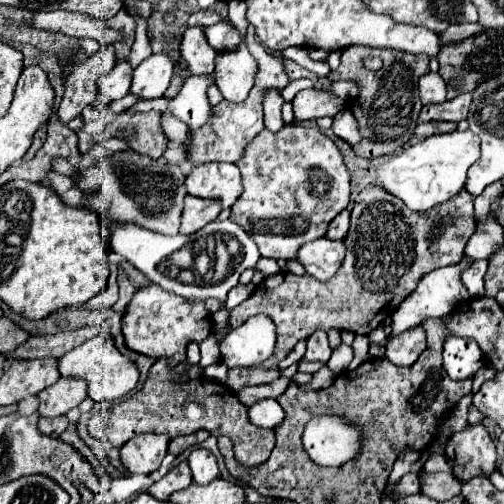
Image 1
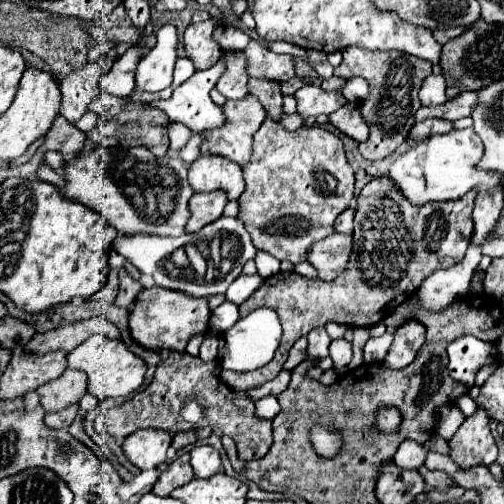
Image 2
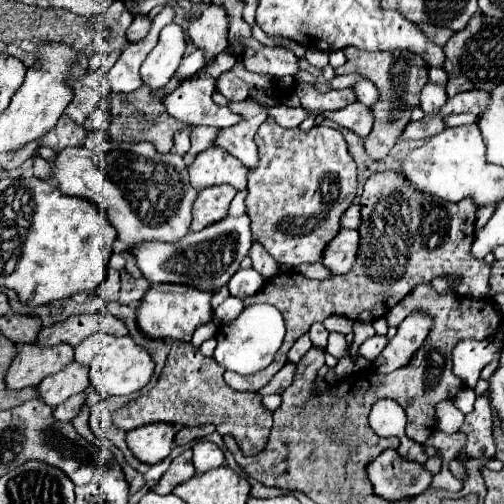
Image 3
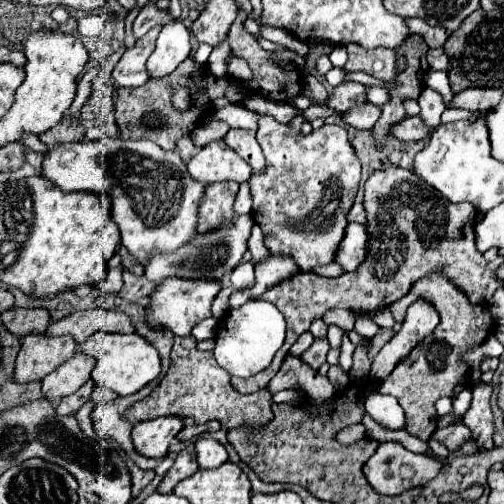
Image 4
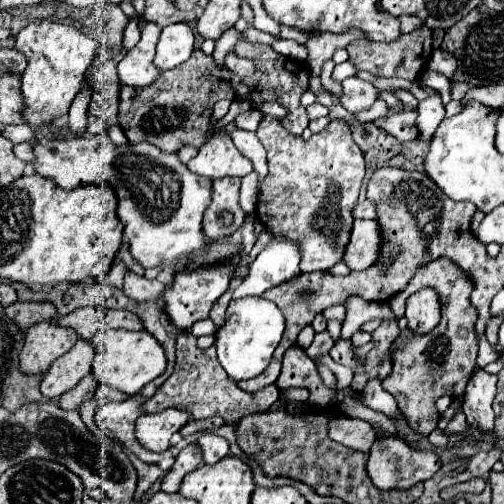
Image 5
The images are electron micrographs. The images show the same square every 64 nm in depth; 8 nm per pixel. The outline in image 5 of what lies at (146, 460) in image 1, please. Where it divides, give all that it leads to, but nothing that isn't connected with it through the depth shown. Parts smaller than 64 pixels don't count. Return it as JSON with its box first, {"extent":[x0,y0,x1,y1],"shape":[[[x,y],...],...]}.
{"extent":[136,408,188,452],"shape":[[[168,408],[152,416],[140,416],[136,420],[136,440],[150,452],[164,452],[170,446],[170,438],[188,422],[188,412]]]}

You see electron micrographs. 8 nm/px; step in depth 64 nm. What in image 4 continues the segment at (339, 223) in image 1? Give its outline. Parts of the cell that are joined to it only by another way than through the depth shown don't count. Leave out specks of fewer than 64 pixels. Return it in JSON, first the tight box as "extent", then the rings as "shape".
{"extent":[346,202,366,224],"shape":[[[354,202],[354,204],[352,204],[352,208],[350,208],[348,214],[346,214],[346,220],[348,220],[348,222],[356,222],[356,224],[364,224],[366,216],[364,216],[364,206],[362,206],[362,202]]]}

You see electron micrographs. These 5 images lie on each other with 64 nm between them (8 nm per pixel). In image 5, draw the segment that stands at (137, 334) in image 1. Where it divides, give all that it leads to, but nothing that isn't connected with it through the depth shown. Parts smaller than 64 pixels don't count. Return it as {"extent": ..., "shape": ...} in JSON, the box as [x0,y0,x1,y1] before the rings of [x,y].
{"extent":[162,266,236,330],"shape":[[[212,266],[212,268],[196,268],[196,270],[184,270],[174,274],[172,284],[162,294],[162,308],[170,322],[178,330],[190,330],[194,322],[206,320],[210,314],[212,304],[228,290],[228,284],[232,280],[236,266]]]}

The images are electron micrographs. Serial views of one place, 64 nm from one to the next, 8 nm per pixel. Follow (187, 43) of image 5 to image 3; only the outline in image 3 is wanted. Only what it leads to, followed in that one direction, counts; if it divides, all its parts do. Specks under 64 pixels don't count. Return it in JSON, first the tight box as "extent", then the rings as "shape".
{"extent":[140,24,186,88],"shape":[[[168,24],[160,32],[160,40],[140,66],[142,84],[148,88],[164,88],[176,72],[186,50],[184,32],[178,24]]]}

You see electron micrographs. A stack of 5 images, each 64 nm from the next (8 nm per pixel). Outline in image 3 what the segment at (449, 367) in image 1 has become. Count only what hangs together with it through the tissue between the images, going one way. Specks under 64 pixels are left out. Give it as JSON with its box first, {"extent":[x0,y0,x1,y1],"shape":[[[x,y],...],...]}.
{"extent":[452,338,502,388],"shape":[[[496,338],[460,340],[452,350],[452,372],[460,380],[464,380],[468,388],[474,388],[480,378],[480,370],[488,362],[498,360],[500,350],[502,350],[502,342],[498,342]]]}

